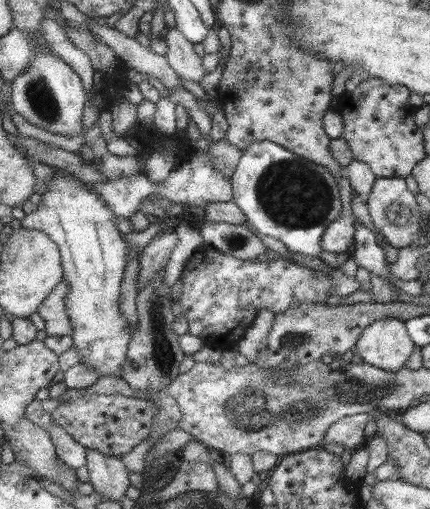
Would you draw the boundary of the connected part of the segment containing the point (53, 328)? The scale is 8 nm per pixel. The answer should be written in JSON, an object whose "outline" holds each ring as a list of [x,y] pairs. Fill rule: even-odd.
{"outline":[[[59,283],[56,285],[50,295],[38,305],[36,314],[44,321],[44,330],[47,336],[71,335],[72,327],[64,310],[67,284]]]}

